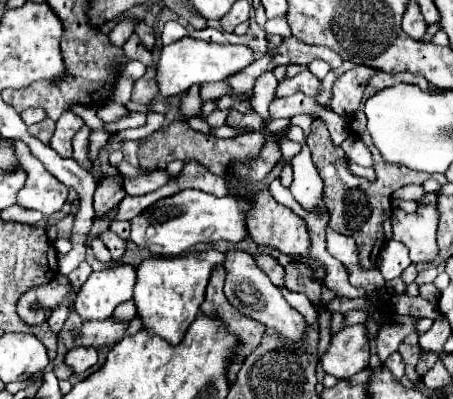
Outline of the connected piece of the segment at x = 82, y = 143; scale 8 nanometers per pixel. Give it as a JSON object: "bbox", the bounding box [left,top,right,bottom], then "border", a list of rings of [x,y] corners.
{"bbox":[72,126,90,170],"border":[[[86,126],[86,128],[82,128],[76,136],[74,136],[74,140],[72,140],[72,146],[74,146],[74,160],[82,166],[82,168],[86,168],[86,170],[90,170],[90,160],[88,160],[88,142],[90,142],[90,128]]]}

